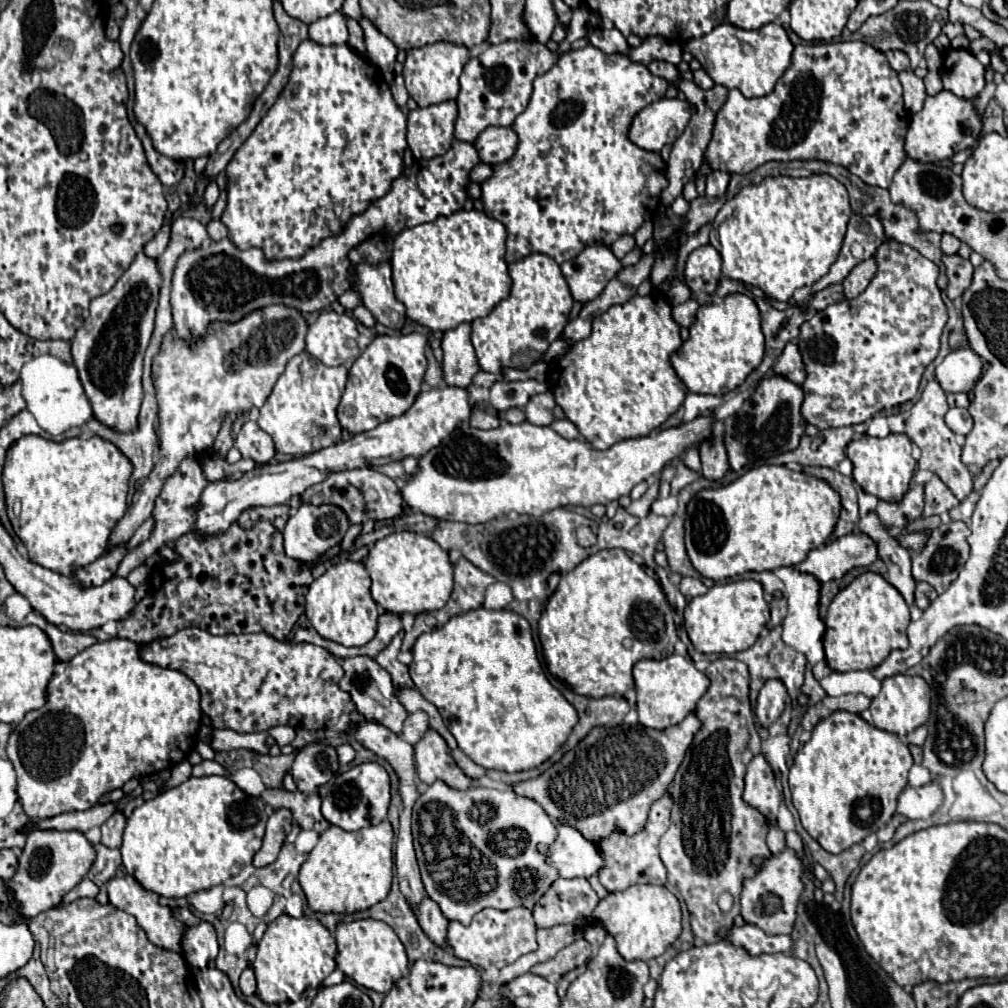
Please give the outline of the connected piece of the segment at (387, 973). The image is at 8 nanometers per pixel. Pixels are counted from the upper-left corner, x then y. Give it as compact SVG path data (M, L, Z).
M355 919L351 923L339 923L335 929L337 939L337 969L341 969L349 979L353 979L357 985L363 985L367 989L387 993L393 983L407 975L409 961L405 955L405 949L395 935L395 931L385 923L377 919Z

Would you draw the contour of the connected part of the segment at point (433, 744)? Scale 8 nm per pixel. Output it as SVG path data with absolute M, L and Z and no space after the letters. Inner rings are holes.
M427 729L415 743L415 771L425 785L445 781L455 789L471 787L471 779L455 765L445 739L433 729Z

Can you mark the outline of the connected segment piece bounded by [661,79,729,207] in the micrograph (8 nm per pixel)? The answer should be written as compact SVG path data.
M681 79L679 89L685 93L685 99L689 101L689 105L695 111L693 111L693 117L691 117L689 125L685 127L683 135L673 143L671 157L667 161L667 181L669 183L667 183L667 189L663 189L663 193L661 193L661 203L665 207L669 207L677 195L681 195L683 185L701 167L701 157L703 157L703 151L705 151L707 143L711 141L711 131L713 131L715 117L717 117L719 109L723 109L723 105L727 103L727 93L729 93L723 85L715 85L715 89L699 89L699 85L695 85L693 81L687 81L687 79Z

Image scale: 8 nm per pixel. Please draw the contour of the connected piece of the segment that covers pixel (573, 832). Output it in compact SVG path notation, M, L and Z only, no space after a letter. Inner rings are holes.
M557 823L557 839L553 845L539 845L539 853L557 869L561 877L597 875L603 861L593 843L589 843L575 827Z

